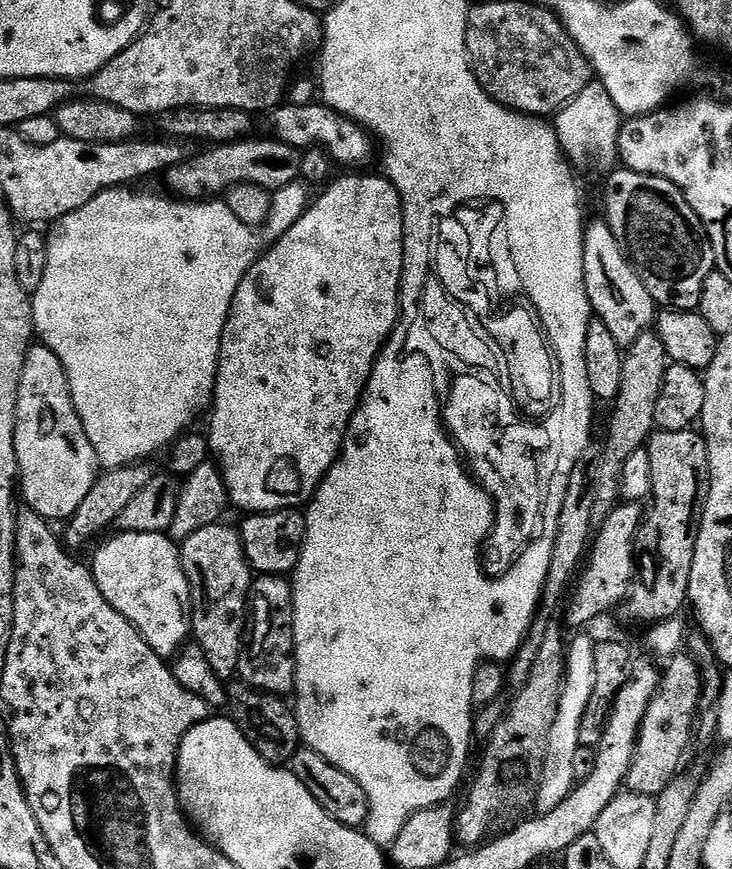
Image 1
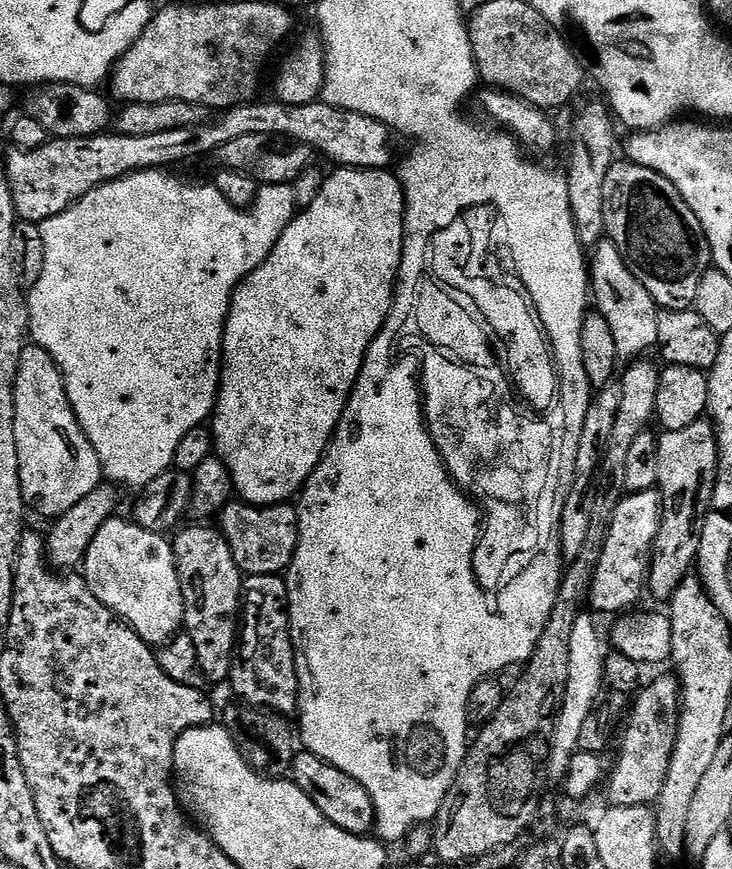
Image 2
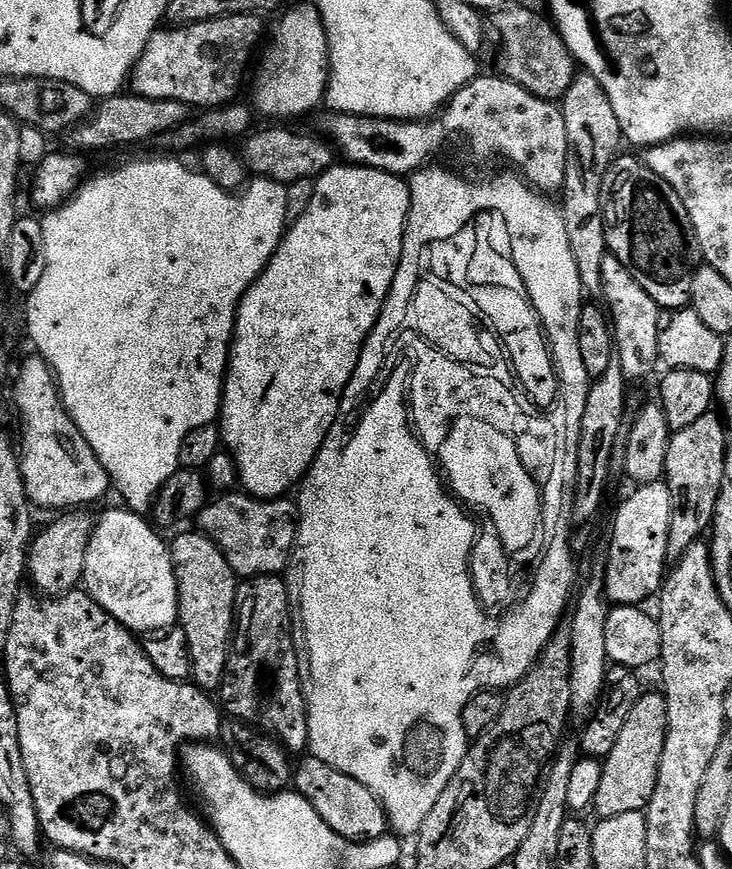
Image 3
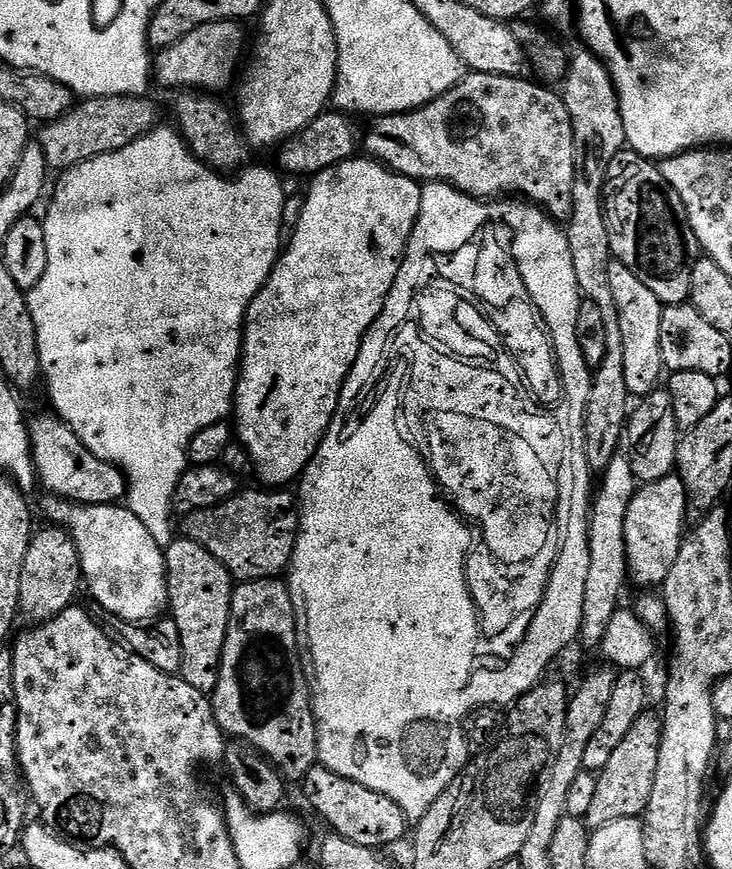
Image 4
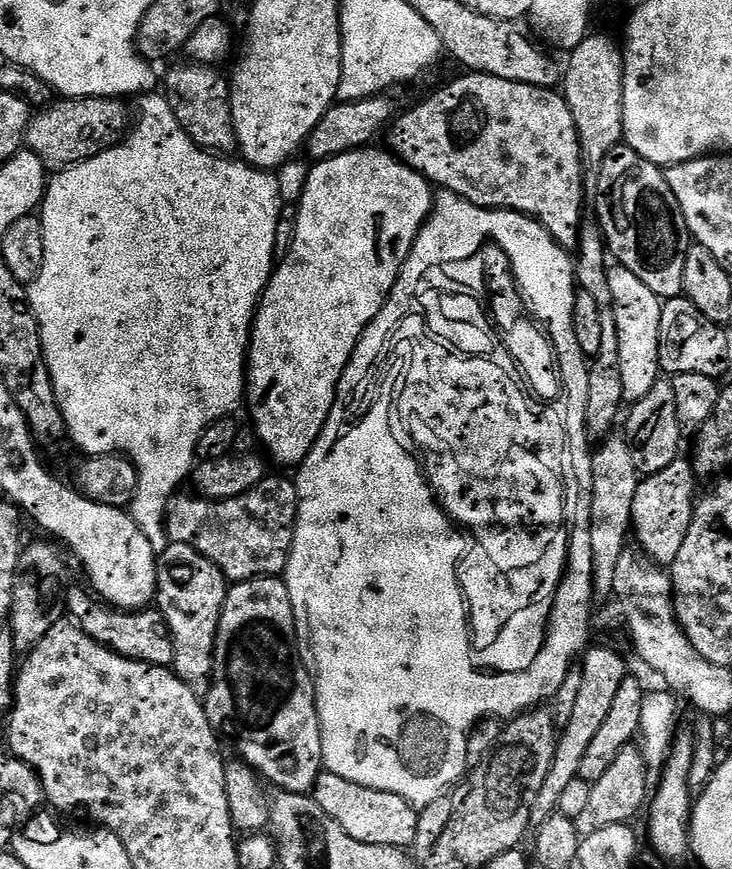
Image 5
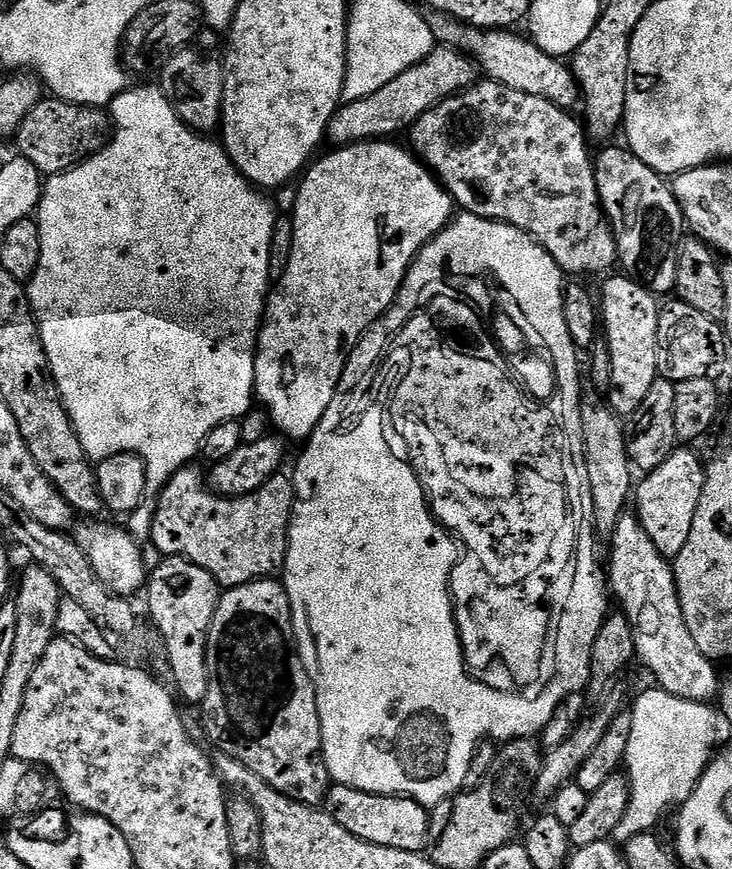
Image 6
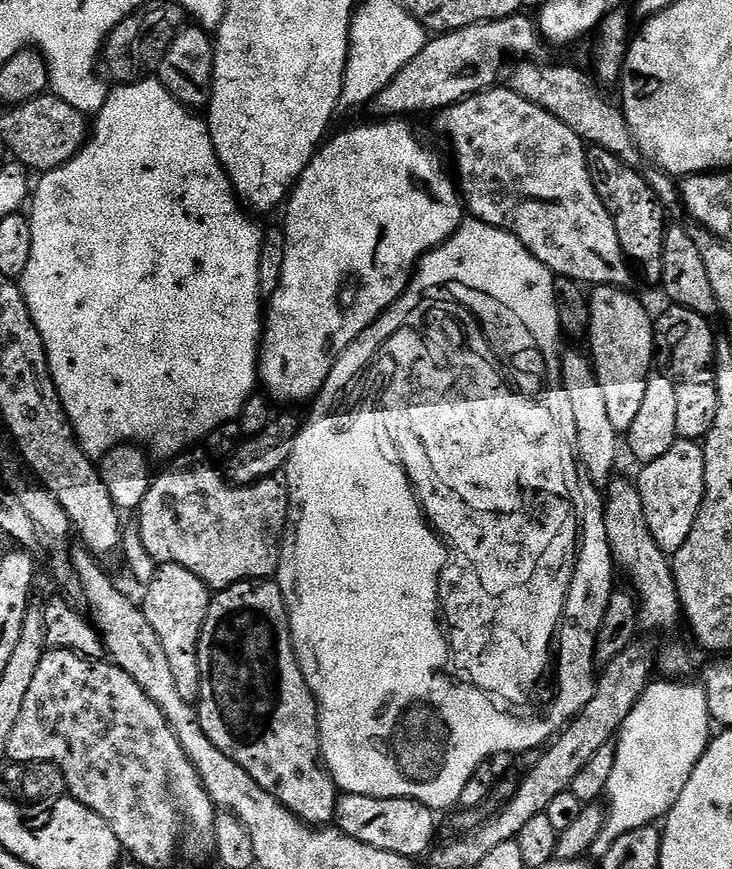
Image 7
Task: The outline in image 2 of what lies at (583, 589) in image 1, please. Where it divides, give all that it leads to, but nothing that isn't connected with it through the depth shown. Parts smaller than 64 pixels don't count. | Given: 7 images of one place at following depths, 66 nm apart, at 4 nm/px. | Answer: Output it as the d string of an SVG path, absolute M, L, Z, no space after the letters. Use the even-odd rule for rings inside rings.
M656 490L634 492L625 495L624 499L618 502L618 510L614 510L610 534L602 550L602 558L594 574L594 586L590 586L588 604L593 613L623 614L639 605L636 603L639 602L640 595L646 592L646 585L650 580L652 553L660 534L660 520L663 516L664 502Z

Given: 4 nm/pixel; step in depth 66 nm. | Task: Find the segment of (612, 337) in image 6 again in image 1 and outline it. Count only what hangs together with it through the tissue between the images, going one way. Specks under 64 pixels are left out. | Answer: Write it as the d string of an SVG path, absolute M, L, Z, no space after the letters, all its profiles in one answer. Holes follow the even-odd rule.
M603 219L593 224L591 221L584 230L584 281L595 319L600 320L610 334L614 334L614 342L621 346L630 345L653 327L658 306L654 298L650 298L650 290L646 290L632 261L625 256L614 230L610 230Z

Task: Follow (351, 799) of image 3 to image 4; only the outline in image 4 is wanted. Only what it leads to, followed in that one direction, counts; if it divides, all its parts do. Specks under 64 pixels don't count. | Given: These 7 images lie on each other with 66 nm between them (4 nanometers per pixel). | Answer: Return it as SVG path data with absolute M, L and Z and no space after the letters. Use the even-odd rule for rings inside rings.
M312 768L305 774L302 787L309 806L328 823L325 825L358 846L388 850L410 828L410 821L398 806L398 802L386 798L386 794L378 794L378 790L370 790L350 778L342 778L342 774L334 774L334 770L329 768Z

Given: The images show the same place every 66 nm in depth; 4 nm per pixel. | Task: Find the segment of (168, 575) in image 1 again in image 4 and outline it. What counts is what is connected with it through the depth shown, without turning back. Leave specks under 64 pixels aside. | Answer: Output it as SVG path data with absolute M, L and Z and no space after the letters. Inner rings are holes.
M51 494L43 497L45 500L41 502L40 508L49 516L53 525L65 529L72 541L76 543L76 549L80 555L80 571L82 573L83 583L86 588L92 591L92 596L105 608L108 612L113 612L116 615L117 621L131 620L133 622L138 620L155 620L157 616L161 615L168 607L168 583L166 582L166 570L164 569L164 553L165 549L158 542L154 542L154 538L150 538L150 530L146 526L142 526L142 522L138 522L138 518L128 507L121 506L119 503L115 504L73 504L71 500L62 500L58 496Z

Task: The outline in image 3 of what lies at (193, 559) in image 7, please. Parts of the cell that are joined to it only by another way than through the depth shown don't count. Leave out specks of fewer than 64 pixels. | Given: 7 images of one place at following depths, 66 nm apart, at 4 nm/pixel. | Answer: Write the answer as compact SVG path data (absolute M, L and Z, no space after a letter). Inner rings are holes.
M233 490L217 495L204 505L198 517L198 528L222 550L237 577L274 576L287 569L296 550L300 521L297 505L290 501L288 498L257 500L255 496Z

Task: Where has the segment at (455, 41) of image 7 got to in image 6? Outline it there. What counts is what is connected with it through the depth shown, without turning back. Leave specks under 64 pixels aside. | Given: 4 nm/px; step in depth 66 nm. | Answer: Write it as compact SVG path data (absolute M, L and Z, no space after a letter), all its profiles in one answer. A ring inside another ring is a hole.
M433 47L428 57L410 66L410 70L398 74L394 82L386 82L382 90L369 92L366 98L341 103L328 124L327 143L332 143L336 148L345 148L367 140L387 140L395 137L395 132L407 133L412 124L426 114L426 110L469 88L477 80L478 68L470 57L456 48Z

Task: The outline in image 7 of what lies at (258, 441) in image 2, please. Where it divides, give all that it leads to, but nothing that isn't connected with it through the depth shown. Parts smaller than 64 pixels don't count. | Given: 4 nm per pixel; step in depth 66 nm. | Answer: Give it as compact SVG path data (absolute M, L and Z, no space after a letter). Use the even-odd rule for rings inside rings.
M384 118L379 122L372 123L376 124L360 124L357 128L350 129L349 132L340 132L336 137L333 135L316 153L316 157L297 180L296 187L292 189L286 201L288 217L282 223L282 229L288 249L282 266L280 283L271 293L271 296L273 295L272 305L269 308L267 305L266 308L266 327L262 332L262 351L258 369L258 376L263 387L265 384L266 387L270 388L273 392L271 395L277 401L279 401L278 399L309 399L308 401L311 401L319 396L325 382L330 378L330 372L334 370L336 359L348 349L350 342L354 342L354 338L358 338L358 334L362 334L362 330L366 330L383 312L387 312L390 305L408 291L412 277L415 276L416 269L424 256L446 243L459 230L461 224L465 223L466 204L462 199L462 192L457 181L453 179L450 172L450 177L448 177L443 162L434 153L427 152L420 145L419 138L412 133L412 128L408 125L411 123L404 118Z

